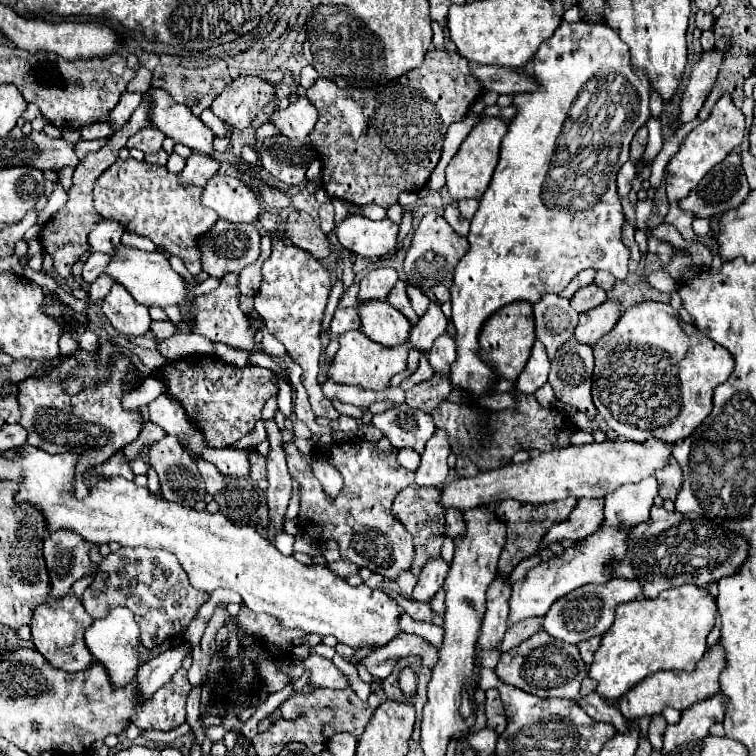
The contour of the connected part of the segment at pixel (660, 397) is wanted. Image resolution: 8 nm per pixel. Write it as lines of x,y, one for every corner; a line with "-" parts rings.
642,302
628,308
616,326
600,338
594,346
596,368
592,376
592,398
606,420
606,424
626,440
646,442
648,438
658,438
664,442
678,442
692,434
696,426
712,410
712,394
718,384
722,384
734,368
732,354
720,344
712,342
708,336
696,330
694,324
684,324
678,312
670,304

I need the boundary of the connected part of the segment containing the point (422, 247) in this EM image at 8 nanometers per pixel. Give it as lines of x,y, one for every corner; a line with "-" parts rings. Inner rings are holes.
428,212
412,236
412,246
404,260
404,274
420,288
434,288
436,282
440,282
446,274
450,274
456,268
456,264
466,252
468,252
468,240
456,234
440,214

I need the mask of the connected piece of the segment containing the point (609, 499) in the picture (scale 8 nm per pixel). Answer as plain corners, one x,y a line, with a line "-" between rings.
654,476
638,482
624,484
604,498
604,520
600,528
634,528
650,518
658,482

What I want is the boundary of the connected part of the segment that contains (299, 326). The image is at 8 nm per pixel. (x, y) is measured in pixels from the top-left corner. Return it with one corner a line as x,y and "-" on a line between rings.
268,210
260,212
260,226
266,232
272,232
274,240
272,240
272,254
262,266
264,280
256,294
254,308
264,318
264,324
270,330
270,334
284,344
290,358
304,368
302,382
310,394
310,404
312,404
314,414
336,420
340,414
336,412
332,402
328,402
328,398
324,398
324,392
320,390
320,384
316,380
318,372
320,372
318,360
320,360
320,348
322,348
320,320
322,320
322,314
324,314
324,308
328,302
328,294
332,288
330,274
316,258
312,258
312,254
308,254
296,246
290,246
290,242
284,242
278,234
280,224
282,222
276,214
270,214

